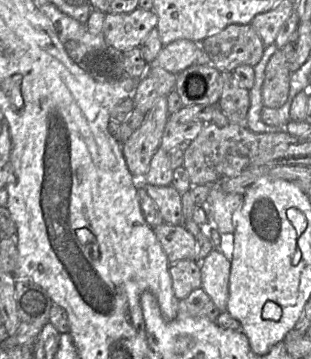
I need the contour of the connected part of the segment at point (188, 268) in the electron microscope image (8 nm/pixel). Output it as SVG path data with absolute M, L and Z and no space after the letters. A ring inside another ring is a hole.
M181 260L170 263L169 272L172 278L174 295L178 300L186 298L194 290L201 288L200 262Z

